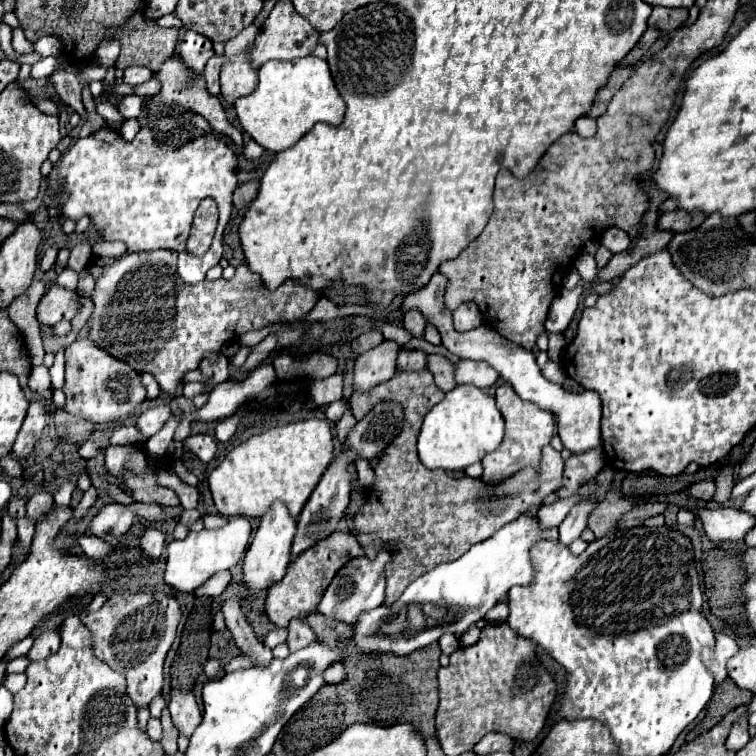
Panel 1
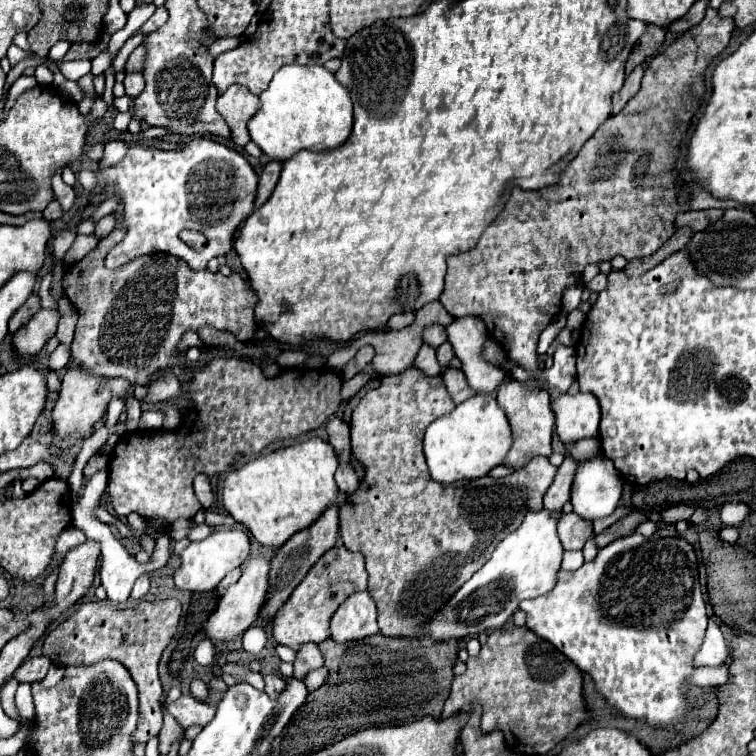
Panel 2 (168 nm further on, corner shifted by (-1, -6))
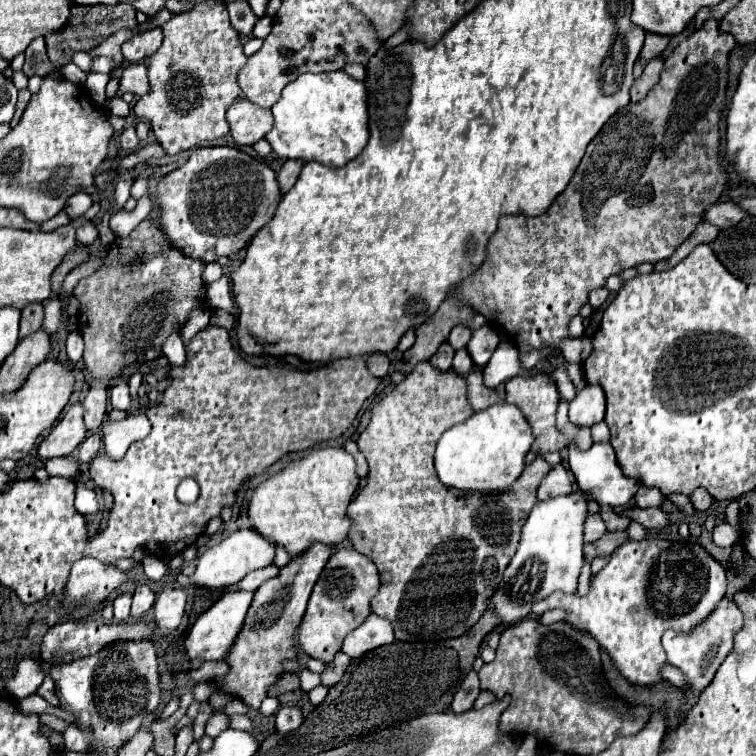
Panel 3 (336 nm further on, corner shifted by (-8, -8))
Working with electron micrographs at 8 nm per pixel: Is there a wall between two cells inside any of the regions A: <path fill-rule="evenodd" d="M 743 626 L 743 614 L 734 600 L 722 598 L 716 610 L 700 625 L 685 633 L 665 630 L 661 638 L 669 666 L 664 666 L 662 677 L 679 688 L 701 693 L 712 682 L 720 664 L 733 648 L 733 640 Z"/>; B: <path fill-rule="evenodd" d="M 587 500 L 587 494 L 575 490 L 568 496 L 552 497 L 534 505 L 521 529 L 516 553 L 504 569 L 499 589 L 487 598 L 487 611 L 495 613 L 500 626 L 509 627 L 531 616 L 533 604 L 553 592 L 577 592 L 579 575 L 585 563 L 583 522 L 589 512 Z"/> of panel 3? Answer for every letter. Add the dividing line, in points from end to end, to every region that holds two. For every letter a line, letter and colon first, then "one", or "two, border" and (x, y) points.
A: two, border (669, 665), (680, 670), (688, 681), (690, 689)
B: one

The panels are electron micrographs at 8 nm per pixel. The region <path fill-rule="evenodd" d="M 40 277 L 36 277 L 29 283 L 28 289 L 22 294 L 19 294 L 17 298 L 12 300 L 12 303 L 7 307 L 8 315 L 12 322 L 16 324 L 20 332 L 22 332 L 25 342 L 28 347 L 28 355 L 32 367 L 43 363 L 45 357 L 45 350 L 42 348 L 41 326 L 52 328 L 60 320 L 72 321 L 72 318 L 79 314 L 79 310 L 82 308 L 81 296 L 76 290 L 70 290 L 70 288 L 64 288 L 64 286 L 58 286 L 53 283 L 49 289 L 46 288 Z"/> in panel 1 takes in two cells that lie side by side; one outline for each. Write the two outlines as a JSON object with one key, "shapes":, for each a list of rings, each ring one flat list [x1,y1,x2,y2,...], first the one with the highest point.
{"shapes":[[[40,277,34,278,32,283,29,283,28,289,14,298,7,307,10,319,24,336,32,367,42,364,45,357,45,350,42,348,41,324,37,320,40,300,47,291,44,283]],[[53,283,40,300,37,320,41,326,49,329,60,320,72,321,72,318,79,314,82,303,79,292]]]}

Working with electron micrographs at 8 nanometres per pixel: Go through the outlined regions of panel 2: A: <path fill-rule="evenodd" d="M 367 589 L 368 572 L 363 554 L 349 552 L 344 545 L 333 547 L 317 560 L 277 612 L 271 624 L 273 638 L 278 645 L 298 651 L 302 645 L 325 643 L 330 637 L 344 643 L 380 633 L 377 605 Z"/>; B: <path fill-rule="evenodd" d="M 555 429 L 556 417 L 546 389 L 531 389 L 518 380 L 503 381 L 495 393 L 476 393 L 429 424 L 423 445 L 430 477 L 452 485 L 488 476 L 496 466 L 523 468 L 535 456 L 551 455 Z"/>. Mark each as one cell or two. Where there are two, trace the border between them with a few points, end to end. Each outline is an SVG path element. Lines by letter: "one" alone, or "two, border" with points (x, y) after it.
A: two, border (366, 590), (353, 593), (336, 610), (329, 621), (331, 636)
B: two, border (495, 393), (496, 402), (508, 420), (513, 438), (512, 445), (503, 458), (503, 464)

